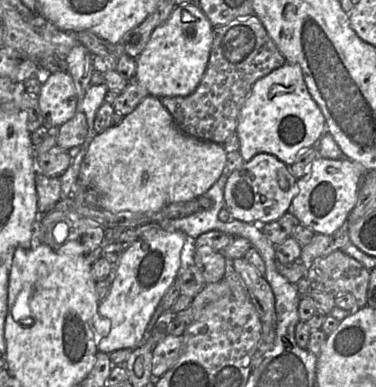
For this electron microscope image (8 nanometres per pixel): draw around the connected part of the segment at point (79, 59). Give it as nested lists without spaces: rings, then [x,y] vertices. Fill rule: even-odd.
[[[78,44],[75,47],[73,47],[71,51],[68,53],[68,55],[65,57],[65,60],[68,65],[68,73],[71,75],[73,79],[77,96],[79,98],[79,110],[81,101],[85,97],[88,88],[91,86],[90,80],[94,70],[92,67],[92,58],[93,54],[91,53],[91,51],[82,44]]]

